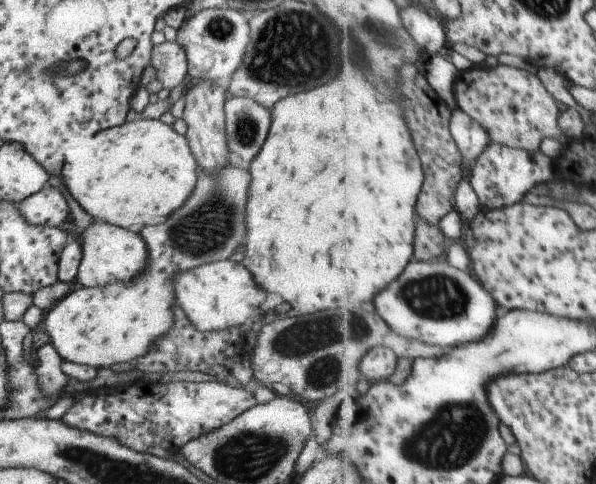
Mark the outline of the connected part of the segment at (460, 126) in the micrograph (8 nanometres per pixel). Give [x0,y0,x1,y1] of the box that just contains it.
[450,109,491,180]

